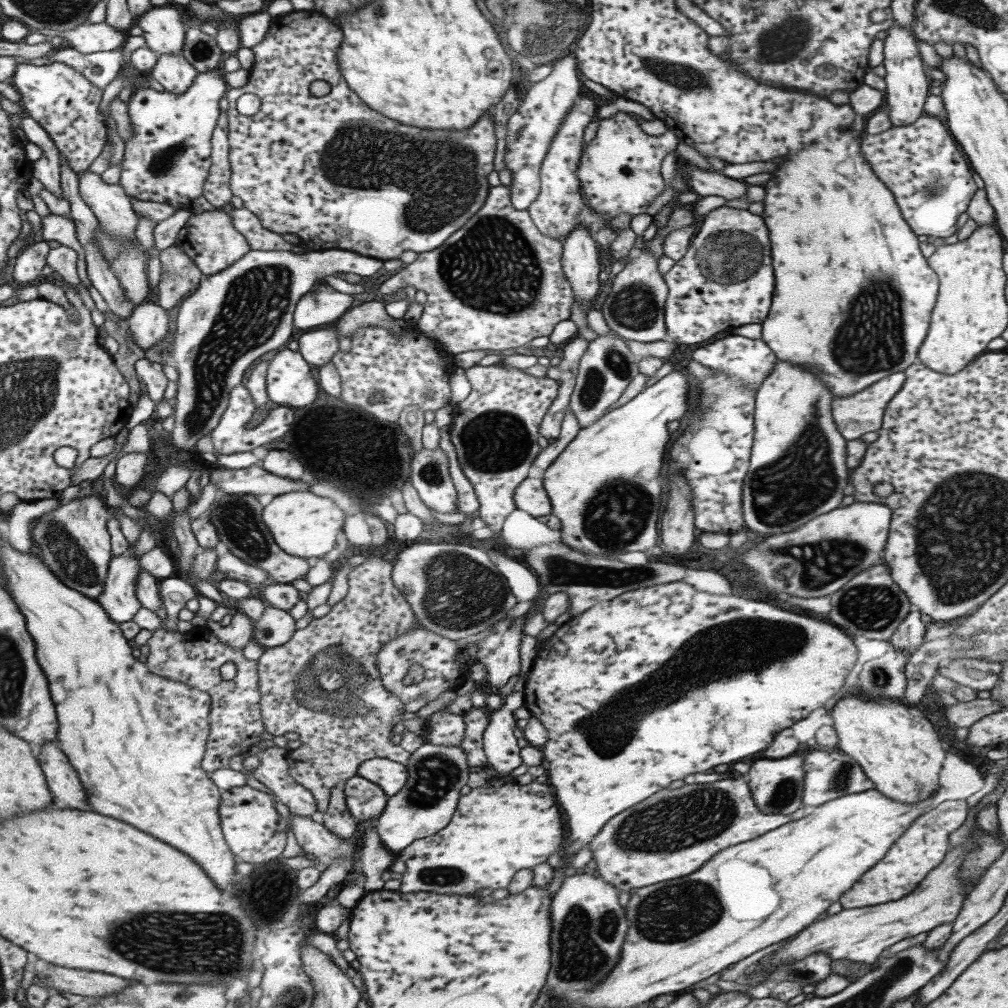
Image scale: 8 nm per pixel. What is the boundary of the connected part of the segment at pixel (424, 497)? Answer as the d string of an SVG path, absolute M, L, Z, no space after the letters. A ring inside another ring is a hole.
M421 447L410 460L410 476L408 481L416 490L422 503L437 512L457 512L456 494L449 476L448 460L445 453L439 448L427 450Z

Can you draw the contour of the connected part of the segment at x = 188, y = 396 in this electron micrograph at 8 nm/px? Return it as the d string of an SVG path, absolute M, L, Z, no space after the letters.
M249 250L225 270L211 274L197 284L182 301L176 318L178 327L172 356L179 376L174 398L175 423L169 443L177 450L187 452L197 440L216 428L228 406L229 391L243 380L243 374L255 358L283 346L291 338L294 306L316 282L323 284L325 276L351 272L361 277L371 276L382 265L381 260L343 250L300 254L283 250Z

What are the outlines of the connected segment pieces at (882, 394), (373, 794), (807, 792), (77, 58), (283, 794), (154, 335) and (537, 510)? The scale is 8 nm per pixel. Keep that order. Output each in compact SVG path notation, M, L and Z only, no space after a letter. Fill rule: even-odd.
M903 371L888 374L885 378L866 386L863 390L850 394L848 397L835 397L830 402L830 413L837 432L846 440L858 439L865 432L876 431L881 426L882 414L887 402L901 388L905 375Z
M355 775L343 786L347 811L356 822L375 819L385 809L387 796L376 784Z
M836 749L831 752L803 752L804 782L802 783L802 806L817 808L825 802L851 793L873 789L874 784L863 774L862 768L845 753Z
M69 46L69 50L53 52L52 62L64 62L77 72L84 74L95 86L105 90L125 70L123 52L114 51L92 52L85 54Z
M285 747L265 748L256 755L259 765L251 771L251 775L265 788L269 788L275 799L282 802L291 815L318 818L312 794L288 775L285 760L287 751Z
M148 299L135 306L128 318L128 327L136 343L144 350L157 346L165 336L169 335L171 318L155 299Z
M525 477L525 480L516 486L512 497L514 506L524 510L533 518L545 516L551 512L550 500L541 479Z

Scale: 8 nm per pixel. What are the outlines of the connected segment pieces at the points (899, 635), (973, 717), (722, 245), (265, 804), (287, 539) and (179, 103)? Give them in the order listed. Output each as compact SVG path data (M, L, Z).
M909 611L887 640L889 644L902 650L907 656L924 642L925 624L921 622L919 616L919 611Z
M990 698L975 699L971 702L958 702L953 706L945 707L943 716L956 728L967 728L981 717L993 714L997 710L1001 710L1001 705L997 701Z
M721 206L711 210L701 220L699 231L690 240L686 254L662 274L668 288L664 302L666 339L677 344L698 344L723 331L737 331L744 325L761 325L770 307L773 292L773 274L769 266L767 228L759 216L747 210Z
M245 785L221 791L221 798L221 827L225 842L228 842L229 850L233 851L238 863L269 862L281 856L285 846L286 824L277 814L271 795Z
M311 492L279 494L262 510L262 521L277 546L291 556L304 559L321 558L335 546L335 536L341 530L346 515L329 498L321 498Z
M217 67L207 72L199 72L183 94L164 90L159 92L149 86L137 87L127 101L134 135L125 142L119 182L125 187L127 195L151 203L173 205L177 209L188 210L192 202L203 193L204 182L208 178L211 164L211 135L219 120L217 102L227 92L223 80L217 74Z

